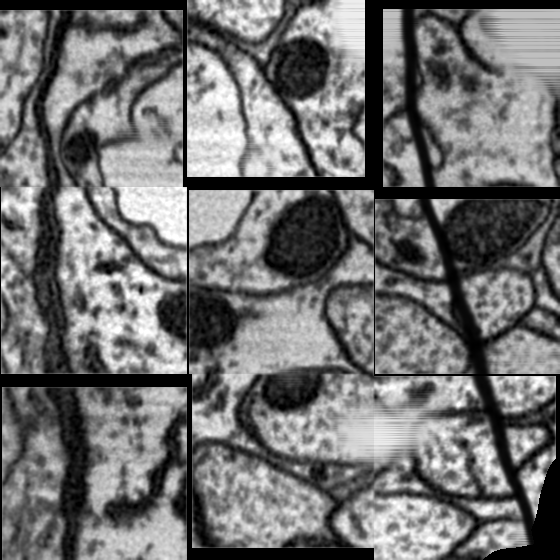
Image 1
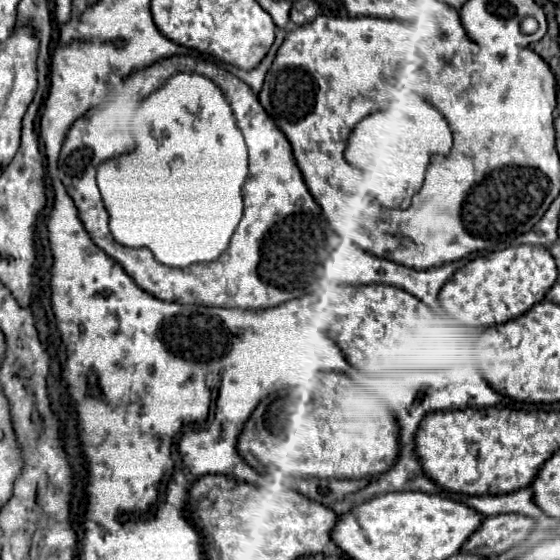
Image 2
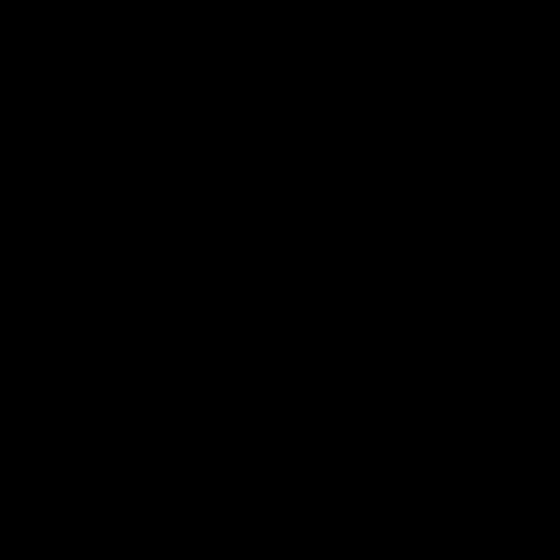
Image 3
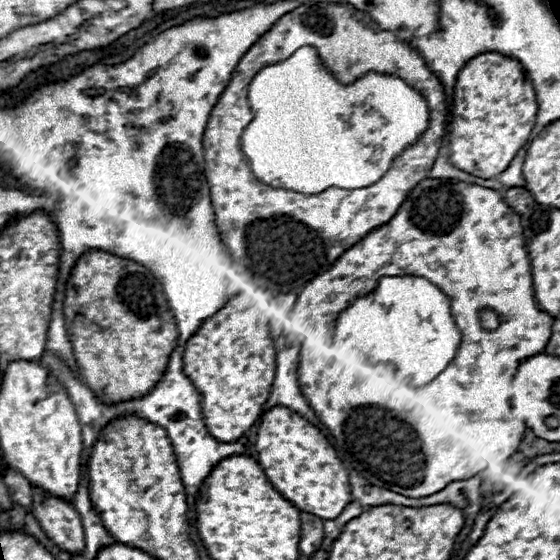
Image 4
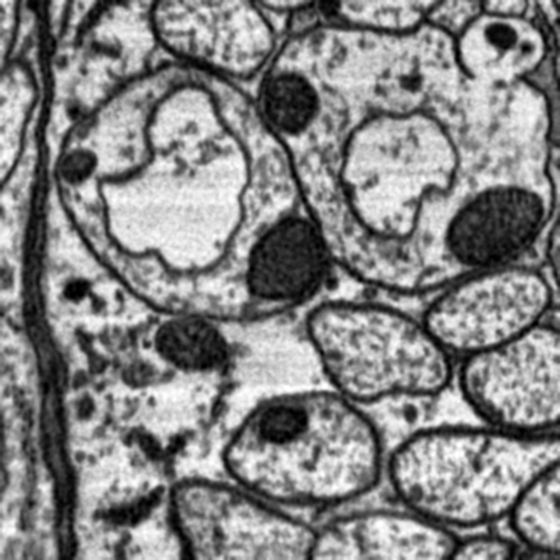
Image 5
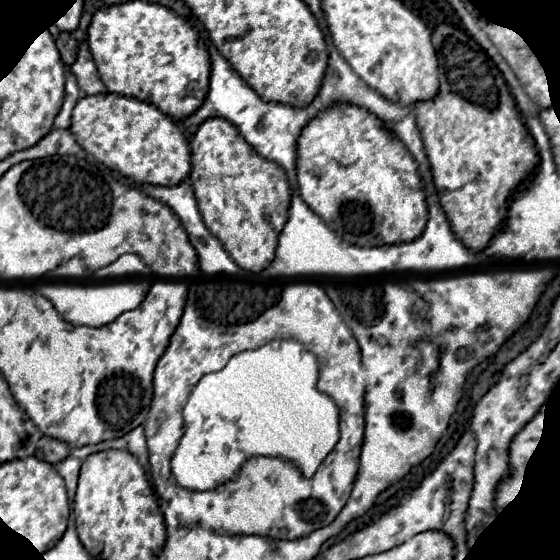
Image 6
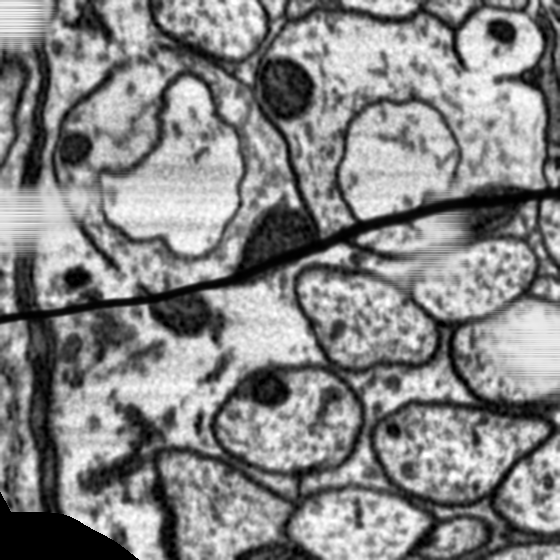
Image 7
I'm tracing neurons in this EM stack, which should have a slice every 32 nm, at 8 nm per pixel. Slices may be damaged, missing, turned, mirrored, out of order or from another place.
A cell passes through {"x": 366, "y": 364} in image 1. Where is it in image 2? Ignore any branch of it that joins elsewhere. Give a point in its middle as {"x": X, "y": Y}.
{"x": 382, "y": 329}

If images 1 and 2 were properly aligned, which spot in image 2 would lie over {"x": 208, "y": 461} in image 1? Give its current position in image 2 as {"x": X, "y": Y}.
{"x": 213, "y": 493}

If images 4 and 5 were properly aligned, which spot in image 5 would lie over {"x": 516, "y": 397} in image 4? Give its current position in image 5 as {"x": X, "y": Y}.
{"x": 493, "y": 76}

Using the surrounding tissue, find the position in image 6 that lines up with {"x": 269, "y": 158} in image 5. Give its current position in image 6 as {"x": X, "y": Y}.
{"x": 173, "y": 374}

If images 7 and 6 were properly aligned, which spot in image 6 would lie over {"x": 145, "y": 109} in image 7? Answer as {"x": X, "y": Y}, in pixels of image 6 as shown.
{"x": 233, "y": 486}

